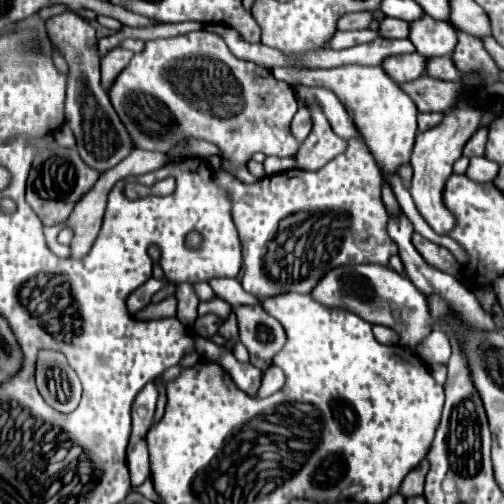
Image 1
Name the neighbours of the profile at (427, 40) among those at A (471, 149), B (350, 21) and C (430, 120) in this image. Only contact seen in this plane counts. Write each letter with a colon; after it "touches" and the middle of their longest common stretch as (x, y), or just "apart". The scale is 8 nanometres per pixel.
A: apart
B: apart
C: apart

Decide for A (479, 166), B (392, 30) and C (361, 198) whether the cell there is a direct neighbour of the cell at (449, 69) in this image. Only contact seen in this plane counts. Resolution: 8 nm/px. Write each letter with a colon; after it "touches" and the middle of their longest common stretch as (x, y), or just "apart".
A: apart
B: apart
C: apart

